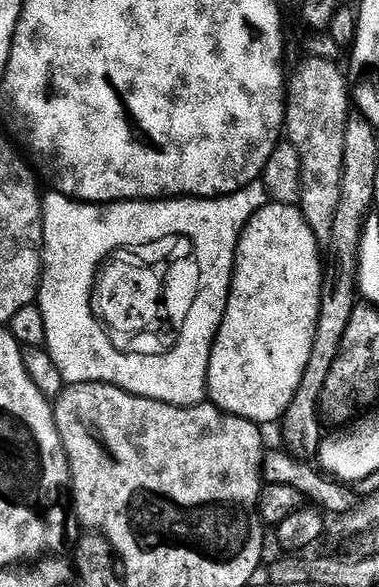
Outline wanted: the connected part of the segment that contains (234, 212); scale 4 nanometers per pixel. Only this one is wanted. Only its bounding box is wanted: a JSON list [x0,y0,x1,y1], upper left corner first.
[36,180,268,405]

